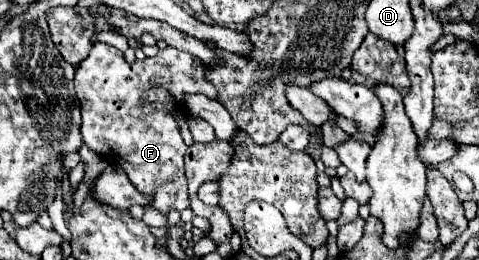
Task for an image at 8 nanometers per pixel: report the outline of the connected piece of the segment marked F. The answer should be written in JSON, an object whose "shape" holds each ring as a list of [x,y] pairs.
{"shape":[[[97,42],[89,52],[89,56],[75,68],[75,92],[81,102],[81,116],[83,116],[81,134],[85,144],[99,156],[103,158],[107,156],[111,164],[125,170],[125,174],[131,178],[131,184],[141,194],[151,196],[151,206],[161,214],[169,214],[171,210],[183,212],[185,208],[189,208],[187,180],[183,174],[183,156],[187,152],[187,144],[179,134],[171,110],[173,108],[181,110],[179,102],[183,102],[185,94],[203,92],[213,100],[217,98],[217,90],[203,78],[203,70],[205,70],[203,62],[171,46],[167,46],[153,58],[129,64],[123,52],[103,42]]]}

